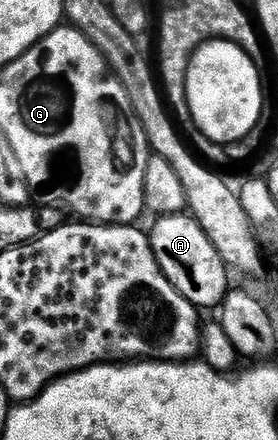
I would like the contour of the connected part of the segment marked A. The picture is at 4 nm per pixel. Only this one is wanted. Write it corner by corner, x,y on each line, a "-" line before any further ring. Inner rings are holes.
188,213
162,215
155,222
150,238
154,257
166,281
170,281
170,285
174,285
174,289
178,289
178,293
182,293
182,297
186,297
186,301
193,303
197,309
219,308
230,290
230,268
222,261
218,249
214,249
210,237
206,237
198,221

